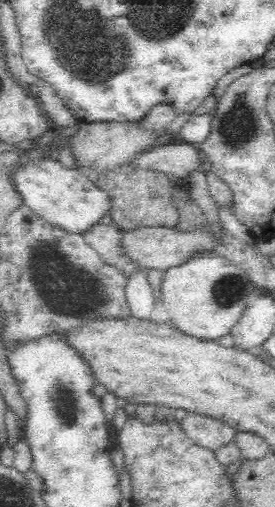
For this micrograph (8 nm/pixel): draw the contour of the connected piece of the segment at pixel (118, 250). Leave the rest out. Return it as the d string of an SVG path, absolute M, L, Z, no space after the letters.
M98 225L85 234L86 242L94 247L100 258L110 266L118 269L128 280L134 276L147 275L147 266L141 266L125 247L123 241L124 231L115 225Z

